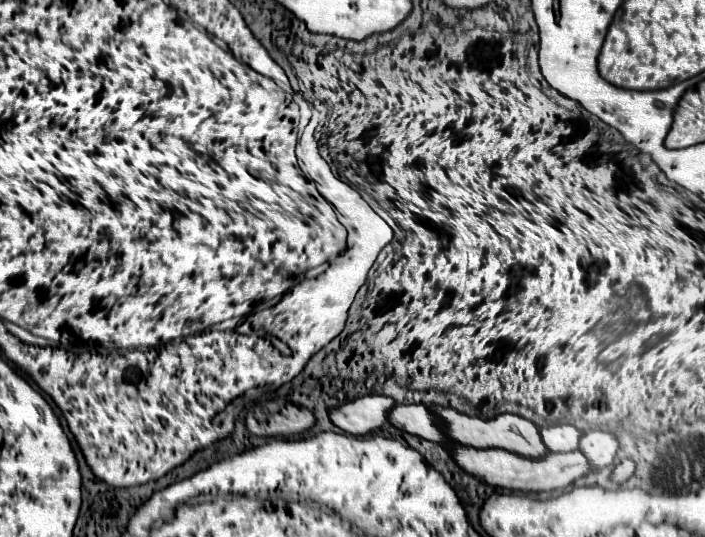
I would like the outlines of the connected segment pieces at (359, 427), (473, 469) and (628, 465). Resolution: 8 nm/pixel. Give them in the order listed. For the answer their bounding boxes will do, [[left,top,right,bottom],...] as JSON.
[[328,395,394,435],[448,441,592,491],[610,459,636,485]]

